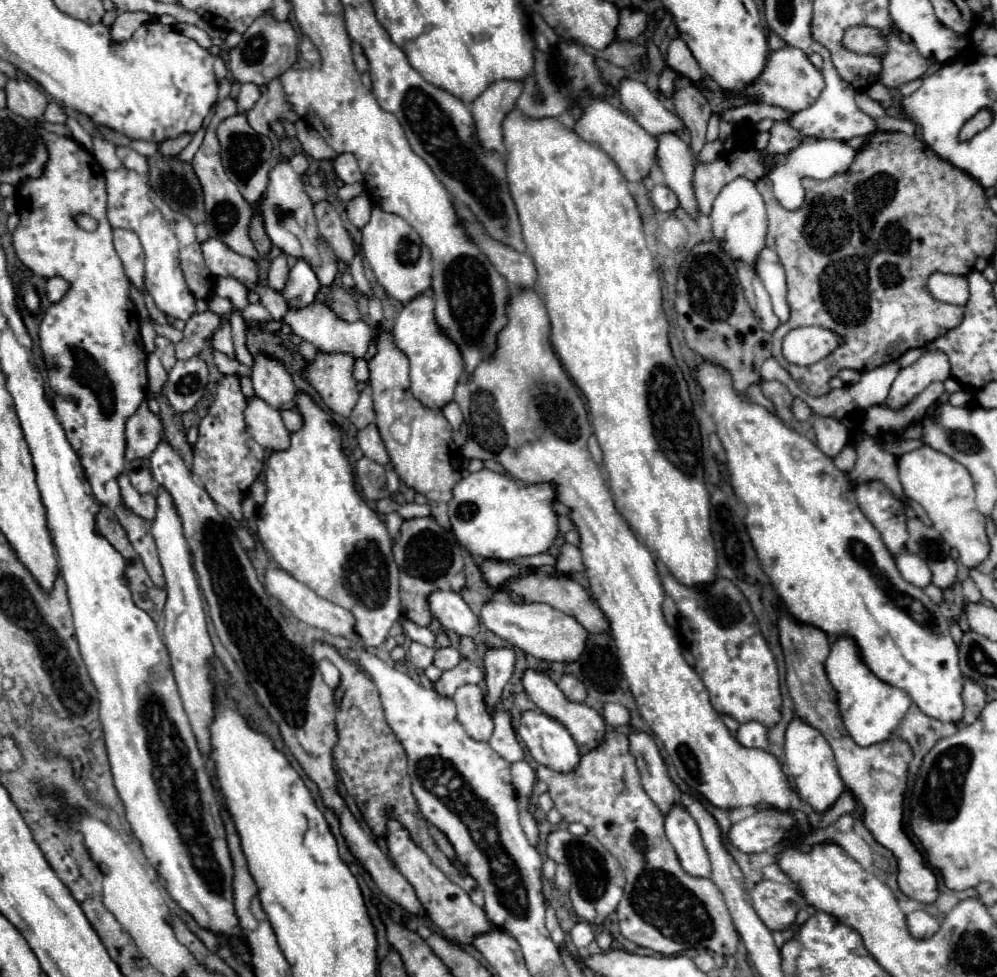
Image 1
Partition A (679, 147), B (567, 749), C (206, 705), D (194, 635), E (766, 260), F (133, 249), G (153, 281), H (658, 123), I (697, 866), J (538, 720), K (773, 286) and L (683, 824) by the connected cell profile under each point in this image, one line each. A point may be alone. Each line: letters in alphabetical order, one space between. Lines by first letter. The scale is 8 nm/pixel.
A
B J
C D
E K
F
G
H
I L

